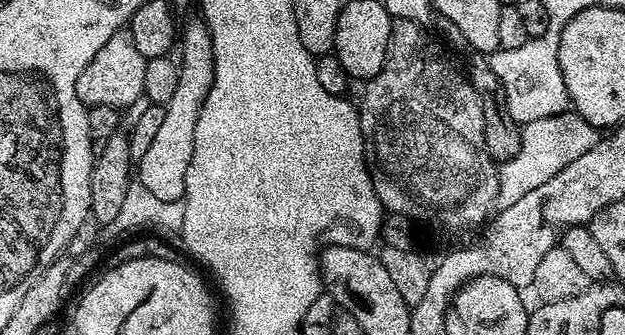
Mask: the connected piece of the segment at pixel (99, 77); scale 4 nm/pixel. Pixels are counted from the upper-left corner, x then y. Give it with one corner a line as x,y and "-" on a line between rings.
123,27
99,44
96,55
92,55
92,63
80,71
80,79
76,79
76,95
88,107
103,105
125,111
129,105
137,106
143,100
144,67
147,60
147,57
140,55
129,28

